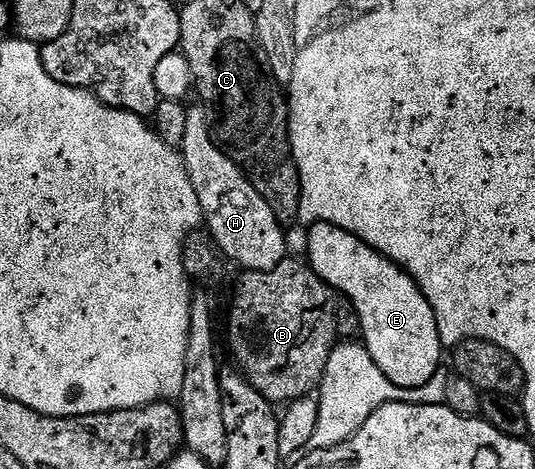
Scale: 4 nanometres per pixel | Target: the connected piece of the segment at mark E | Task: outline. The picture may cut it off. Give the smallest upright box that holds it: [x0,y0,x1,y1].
[306,224,444,387]

